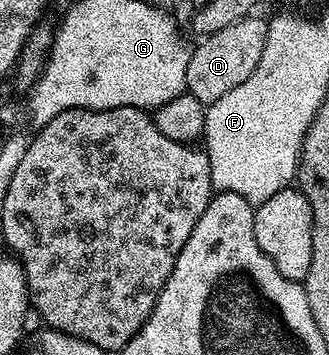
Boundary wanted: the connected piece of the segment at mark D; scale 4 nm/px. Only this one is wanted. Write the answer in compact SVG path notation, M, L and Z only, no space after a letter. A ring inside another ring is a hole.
M259 20L244 21L241 25L230 26L216 37L211 37L206 45L197 42L191 48L188 59L186 87L190 94L204 106L211 105L220 95L228 95L232 87L240 87L252 71L256 71L256 60L266 42L267 24Z

